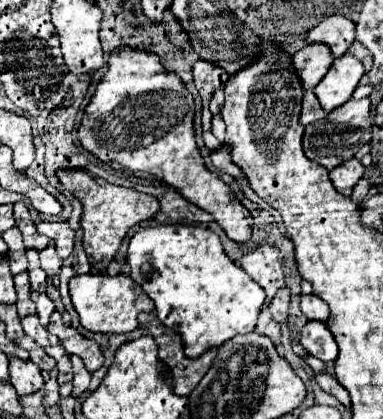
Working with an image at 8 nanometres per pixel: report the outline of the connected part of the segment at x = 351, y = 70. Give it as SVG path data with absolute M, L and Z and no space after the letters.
M343 55L339 59L335 59L335 63L327 71L327 75L313 89L321 107L327 113L331 113L333 109L337 109L345 101L349 101L359 79L363 77L363 73L365 73L365 69L363 69L361 61L355 59L353 55Z

